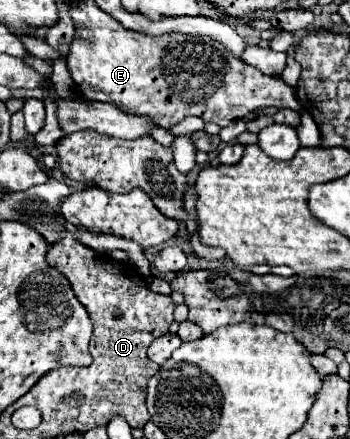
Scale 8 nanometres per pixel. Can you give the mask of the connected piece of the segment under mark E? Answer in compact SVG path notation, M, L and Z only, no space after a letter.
M107 16L107 20L83 20L79 22L75 38L69 50L69 72L77 86L77 92L87 100L109 102L127 114L149 116L155 126L169 130L187 116L199 116L205 122L213 122L225 128L229 122L245 118L257 108L291 108L301 110L295 90L287 86L281 78L269 78L257 68L235 58L223 44L211 40L209 36L187 36L187 34L165 34L147 36L141 32L125 30L121 22Z

